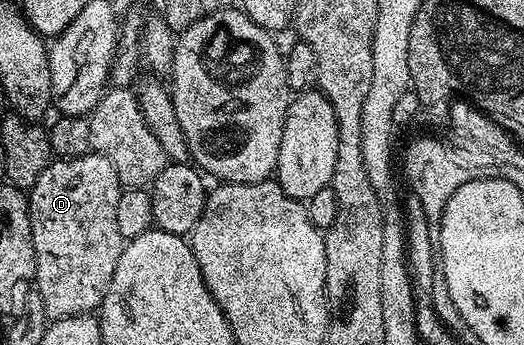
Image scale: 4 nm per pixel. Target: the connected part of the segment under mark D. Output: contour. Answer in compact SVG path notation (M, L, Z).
M95 152L84 153L81 157L62 157L50 160L48 167L35 179L33 188L28 190L29 218L35 251L35 292L43 299L43 311L49 321L67 319L84 313L100 310L119 263L119 255L125 248L125 238L119 235L115 220L119 195L123 186L111 159Z

